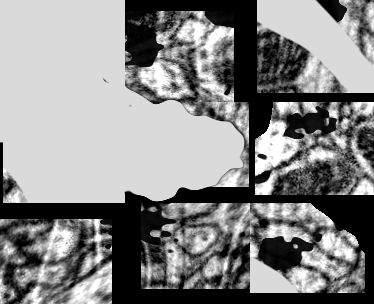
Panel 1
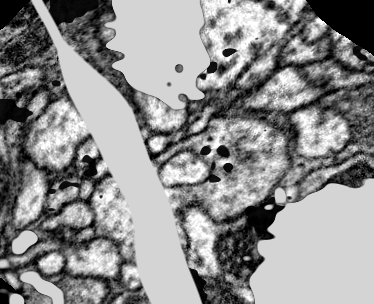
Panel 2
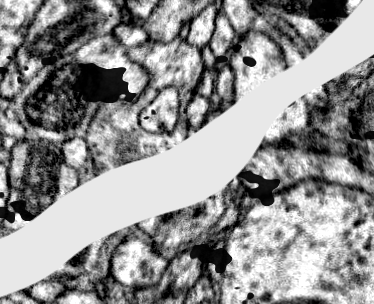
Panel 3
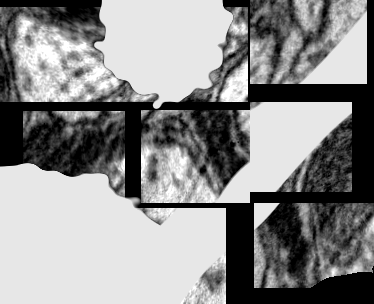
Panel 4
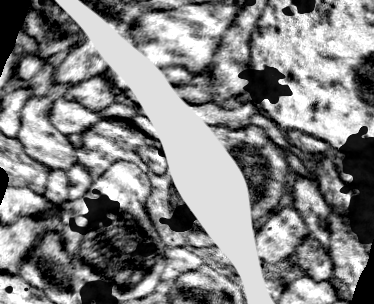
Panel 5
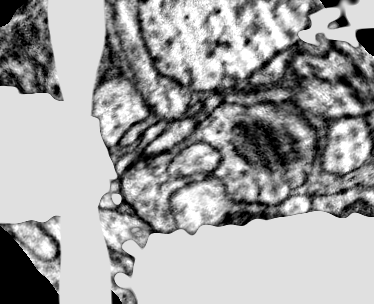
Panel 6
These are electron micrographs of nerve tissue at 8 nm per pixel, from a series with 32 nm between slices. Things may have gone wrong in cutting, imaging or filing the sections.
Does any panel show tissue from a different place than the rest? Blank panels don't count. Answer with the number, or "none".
4

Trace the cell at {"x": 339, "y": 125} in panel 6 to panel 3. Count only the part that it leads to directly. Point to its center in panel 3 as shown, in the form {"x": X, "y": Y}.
{"x": 135, "y": 264}

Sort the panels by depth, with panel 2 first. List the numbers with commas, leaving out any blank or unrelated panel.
2, 3, 1, 6, 5

